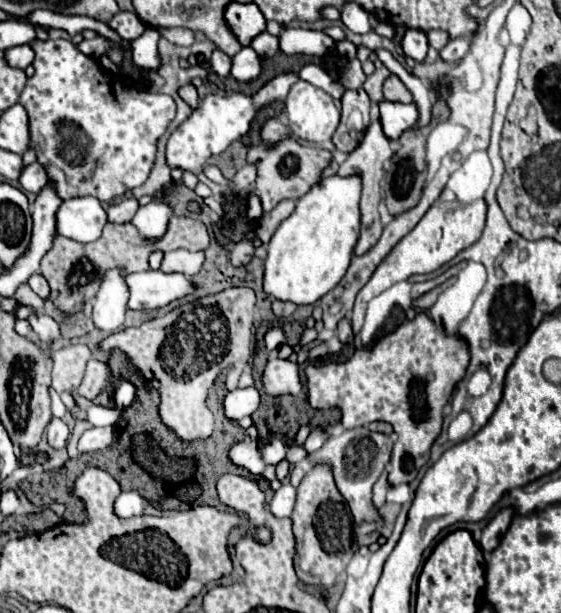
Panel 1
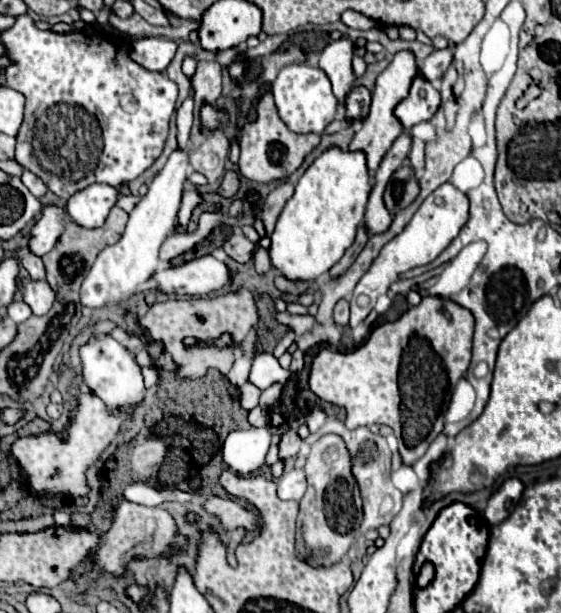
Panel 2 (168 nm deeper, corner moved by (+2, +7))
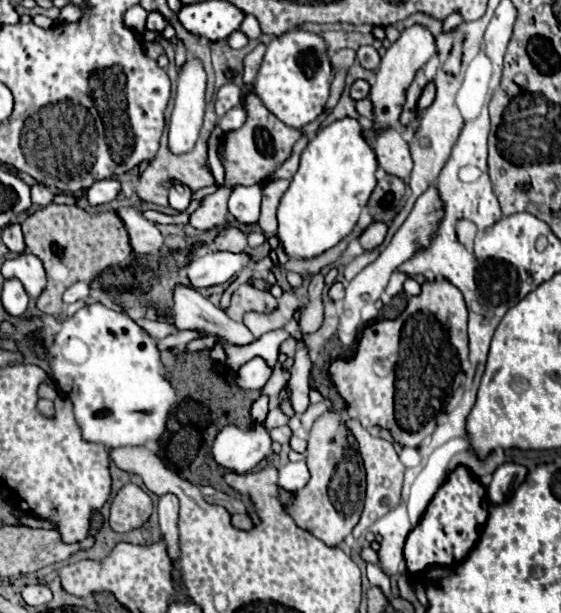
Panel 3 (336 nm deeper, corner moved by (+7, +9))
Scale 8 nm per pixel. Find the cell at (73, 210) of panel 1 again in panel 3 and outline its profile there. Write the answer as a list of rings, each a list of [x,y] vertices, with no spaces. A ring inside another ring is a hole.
[[[102,179],[100,183],[94,183],[88,191],[86,191],[86,199],[90,205],[102,205],[102,203],[110,203],[118,197],[120,193],[120,181],[118,179]]]

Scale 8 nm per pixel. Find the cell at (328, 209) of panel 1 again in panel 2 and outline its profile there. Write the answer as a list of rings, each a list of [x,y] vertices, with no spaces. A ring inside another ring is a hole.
[[[327,149],[299,179],[271,235],[271,263],[289,281],[317,281],[353,245],[355,231],[363,223],[371,191],[365,155],[361,151]]]

